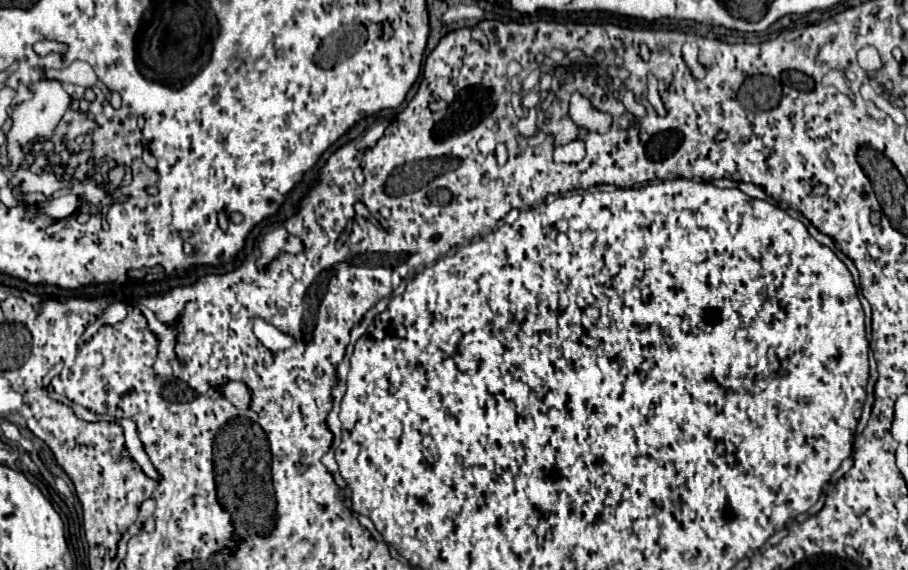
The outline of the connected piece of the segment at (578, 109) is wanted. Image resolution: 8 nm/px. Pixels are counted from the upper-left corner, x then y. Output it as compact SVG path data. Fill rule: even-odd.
M574 92L570 98L570 118L576 122L578 127L598 130L598 132L606 132L612 122L610 114L594 110L592 104L584 96L580 96L578 92Z

